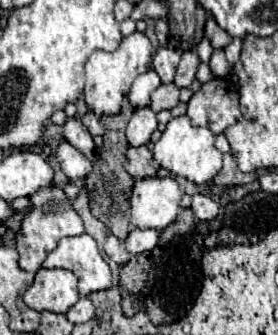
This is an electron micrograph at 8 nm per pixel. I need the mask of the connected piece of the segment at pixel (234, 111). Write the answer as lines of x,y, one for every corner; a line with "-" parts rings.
211,78
191,96
187,116
193,126
205,126
213,134
223,134
227,126
241,118
239,84
231,78

